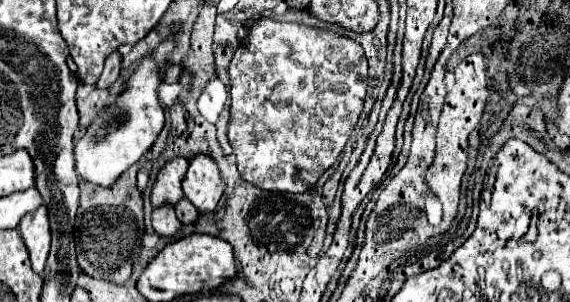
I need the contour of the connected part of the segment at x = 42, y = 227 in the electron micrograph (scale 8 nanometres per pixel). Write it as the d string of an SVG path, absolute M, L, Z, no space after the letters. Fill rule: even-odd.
M42 205L40 209L36 209L34 213L26 215L20 225L18 231L26 243L26 249L30 253L30 261L32 261L32 269L34 273L42 273L46 259L48 259L48 251L50 251L50 225L48 225L48 211Z

